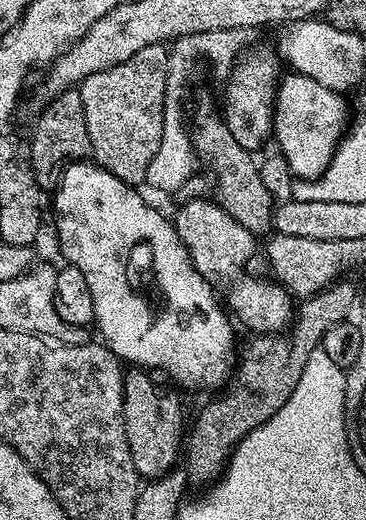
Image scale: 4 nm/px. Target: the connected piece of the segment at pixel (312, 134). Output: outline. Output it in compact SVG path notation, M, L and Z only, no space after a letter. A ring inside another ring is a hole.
M290 72L287 75L279 81L274 97L272 138L275 143L278 141L277 149L286 158L295 179L319 178L328 168L347 125L346 102L342 99L345 97L303 74Z

